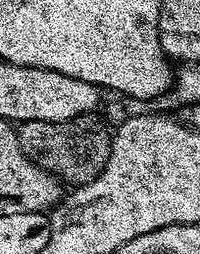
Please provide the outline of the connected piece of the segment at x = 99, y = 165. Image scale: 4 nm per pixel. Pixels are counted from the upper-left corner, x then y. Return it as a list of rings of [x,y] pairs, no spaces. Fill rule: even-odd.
[[[93,113],[80,115],[66,122],[32,120],[17,127],[20,148],[37,166],[53,174],[59,182],[70,188],[87,186],[108,164],[111,127],[106,127]],[[70,185],[70,186],[69,186]]]

